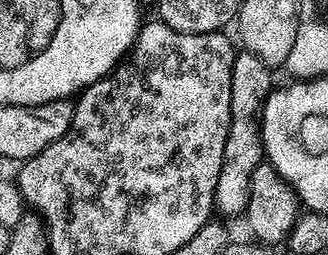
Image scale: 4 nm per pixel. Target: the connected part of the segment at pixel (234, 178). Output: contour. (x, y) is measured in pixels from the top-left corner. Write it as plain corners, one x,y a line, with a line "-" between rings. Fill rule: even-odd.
242,51
234,58
232,67
232,103
230,104
230,126
228,139
224,143
224,159
220,167
220,179
216,179
214,203
219,214
245,214
248,191
252,183
252,171
263,164
262,151
262,105
272,91
270,85
271,66
266,65
256,55

